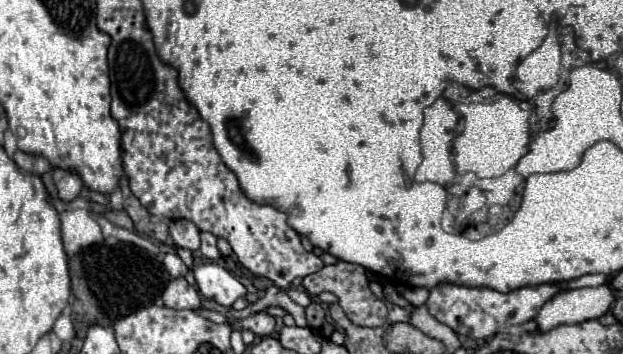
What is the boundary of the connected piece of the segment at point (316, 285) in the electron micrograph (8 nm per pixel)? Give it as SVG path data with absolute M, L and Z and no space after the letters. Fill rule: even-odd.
M338 260L334 266L324 266L322 270L318 270L316 274L310 274L304 278L304 288L310 288L308 292L312 296L318 296L322 292L332 292L338 296L340 300L340 306L342 310L346 312L346 316L350 318L352 324L356 326L368 326L368 328L378 328L378 326L384 326L386 324L386 316L388 316L388 310L384 306L382 300L378 300L372 290L368 288L368 278L366 278L366 270L362 266L356 266L356 264L348 264L348 262L342 262Z

